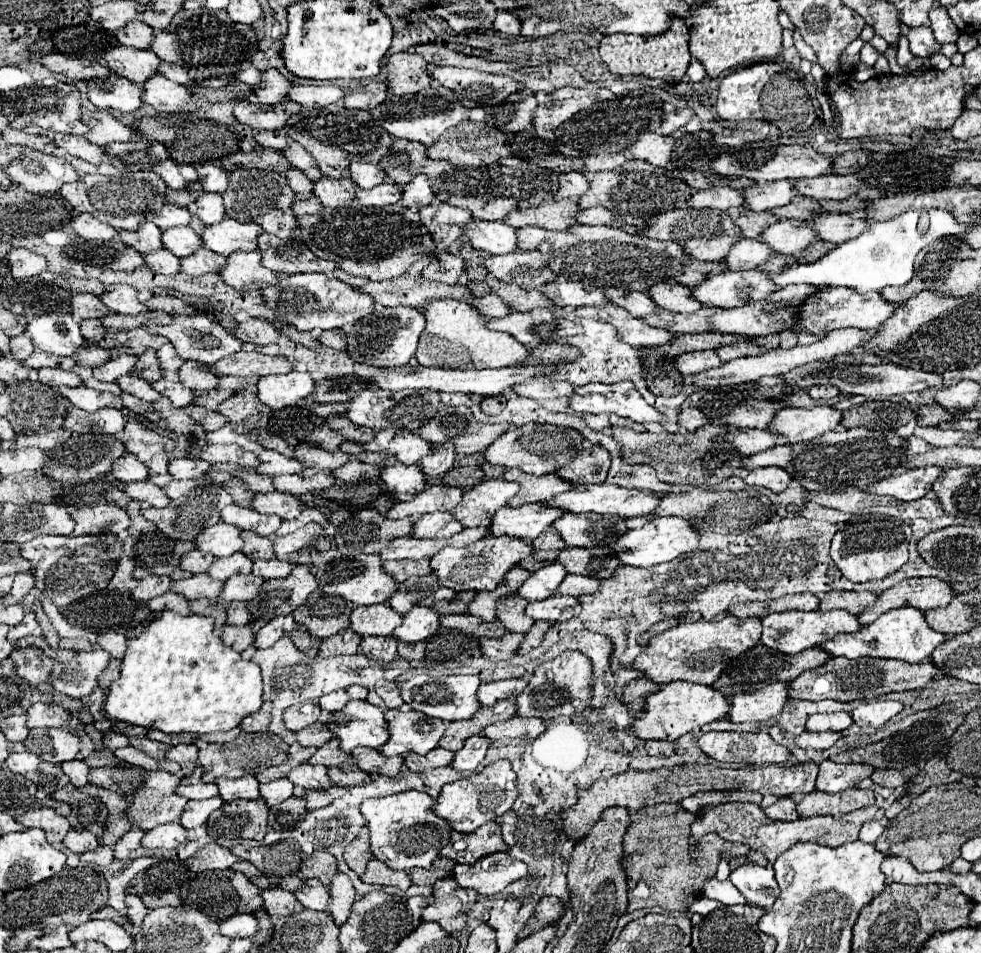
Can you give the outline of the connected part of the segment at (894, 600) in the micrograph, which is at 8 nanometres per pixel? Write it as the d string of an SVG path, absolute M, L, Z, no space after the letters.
M926 577L926 579L904 579L902 583L886 589L884 593L878 595L876 603L858 615L860 625L872 623L878 619L882 613L896 609L896 607L916 607L920 611L928 609L938 609L950 603L954 597L952 589L948 583L936 579L936 577Z

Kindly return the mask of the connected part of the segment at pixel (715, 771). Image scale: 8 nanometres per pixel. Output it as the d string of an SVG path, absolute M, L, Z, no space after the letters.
M806 761L792 767L766 765L766 767L744 767L744 769L724 769L718 765L676 765L662 767L654 771L626 771L618 773L610 779L596 781L592 787L578 791L578 803L568 811L562 811L564 833L568 839L582 841L594 823L600 819L602 811L608 807L630 807L642 809L646 805L658 803L680 803L682 799L698 793L698 791L758 791L762 795L806 795L814 791L816 781L816 763Z

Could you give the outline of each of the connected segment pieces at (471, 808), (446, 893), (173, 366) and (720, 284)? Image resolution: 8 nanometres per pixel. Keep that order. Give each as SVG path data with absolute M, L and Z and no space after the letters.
M494 761L486 765L480 773L462 777L460 781L448 783L442 787L440 795L436 797L436 803L432 805L432 811L450 821L450 829L458 833L472 833L480 825L492 821L492 817L504 815L506 811L512 809L514 801L518 797L516 789L516 773L512 771L508 761Z
M438 879L432 891L434 903L422 913L424 921L436 921L446 933L462 931L466 927L466 911L476 903L478 893L460 889L452 879Z
M170 343L162 345L162 347L156 351L156 357L158 357L158 365L160 365L162 371L178 371L180 365L184 363L184 361L176 355L176 351L174 351L174 347L172 347Z
M760 269L752 271L724 271L710 275L700 285L692 287L690 297L706 307L734 309L748 303L748 299L766 299L776 291L774 281Z

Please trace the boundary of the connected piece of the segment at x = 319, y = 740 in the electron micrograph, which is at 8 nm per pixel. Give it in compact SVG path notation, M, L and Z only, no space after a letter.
M314 723L314 725L310 725L306 729L300 729L296 733L296 741L302 747L310 747L310 745L312 747L320 747L320 745L324 745L330 739L332 739L332 733L326 729L324 723Z

